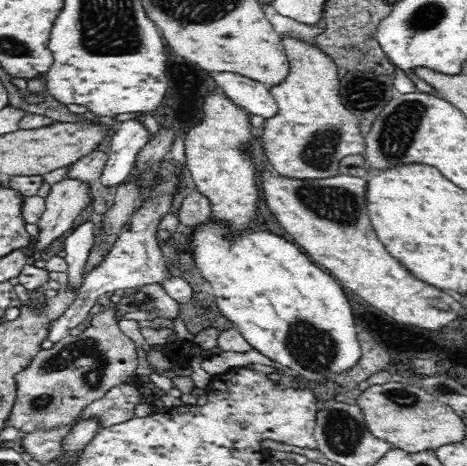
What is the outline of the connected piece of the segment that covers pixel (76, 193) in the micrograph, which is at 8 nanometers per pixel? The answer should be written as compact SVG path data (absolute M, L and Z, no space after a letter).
M79 179L54 183L45 198L45 211L37 221L39 233L30 250L44 251L54 239L73 229L73 221L91 203L91 185Z

